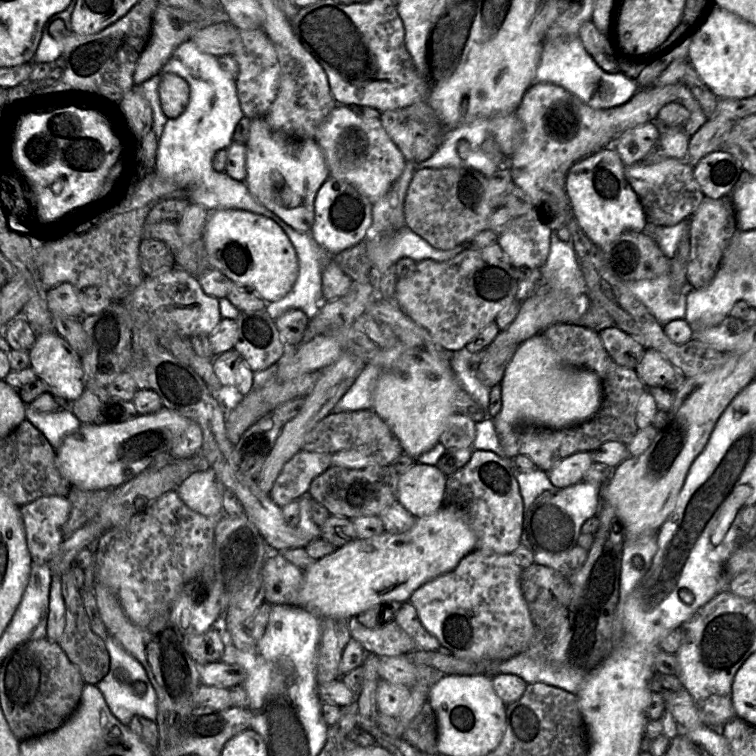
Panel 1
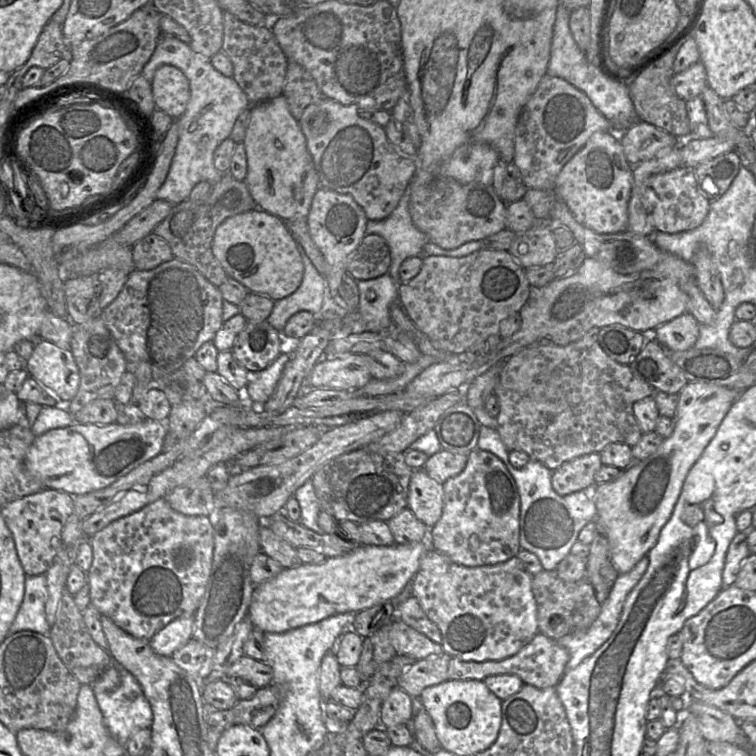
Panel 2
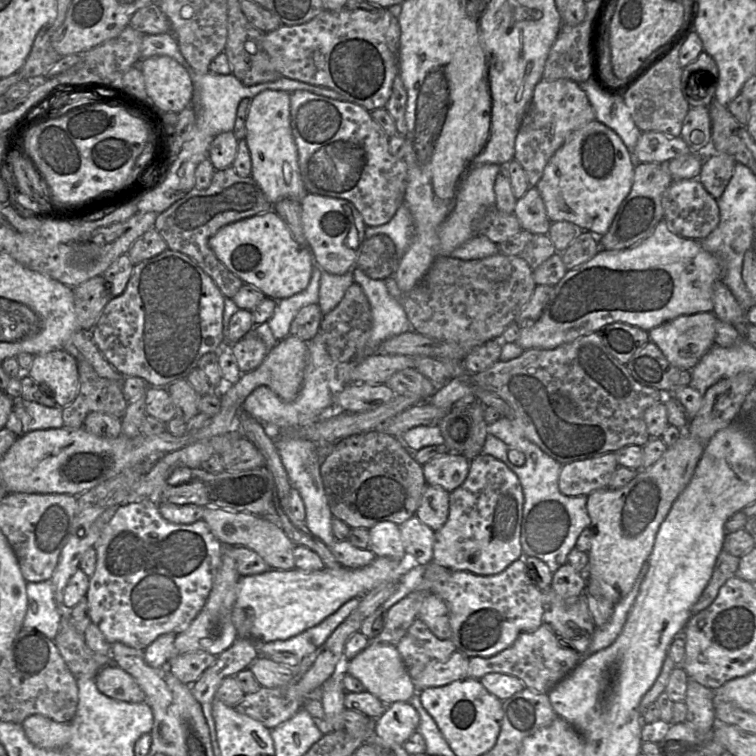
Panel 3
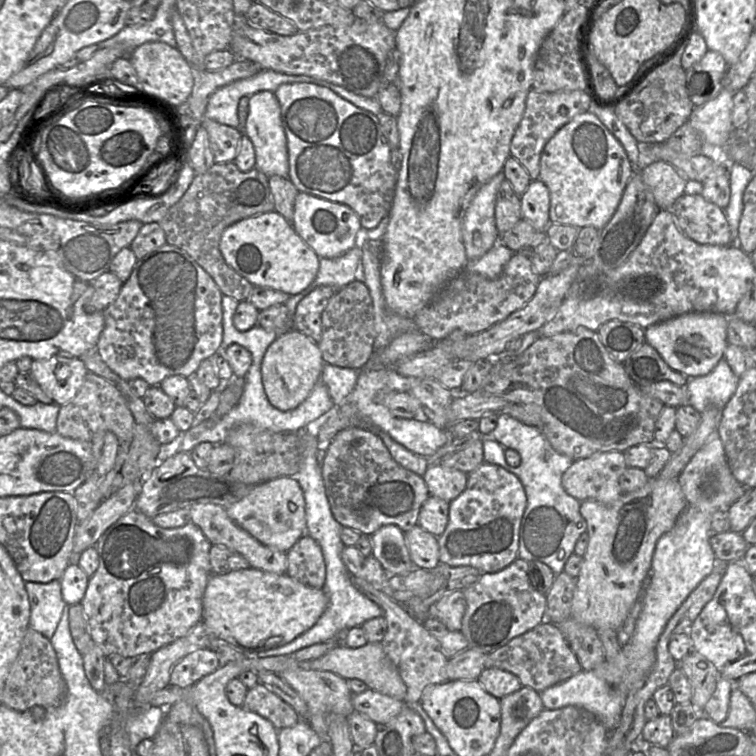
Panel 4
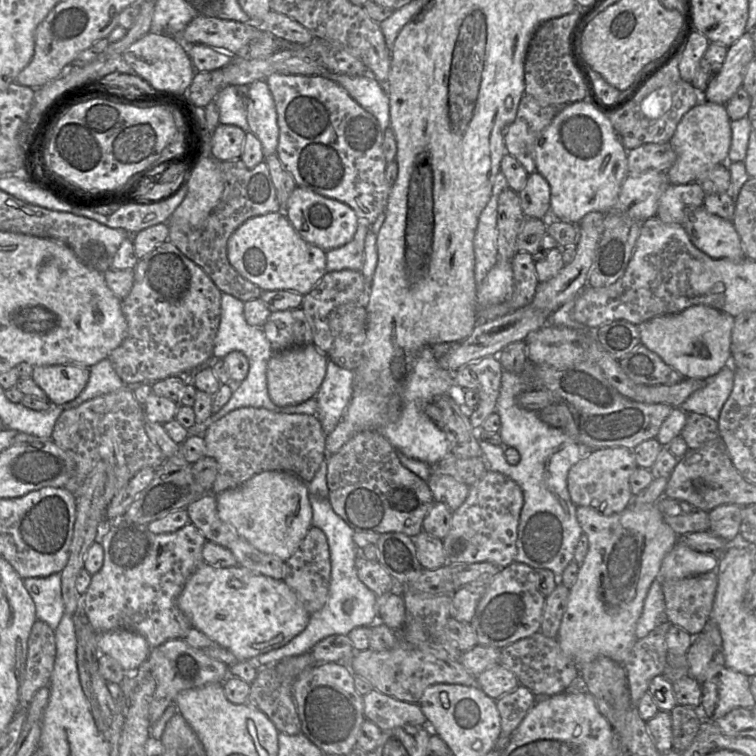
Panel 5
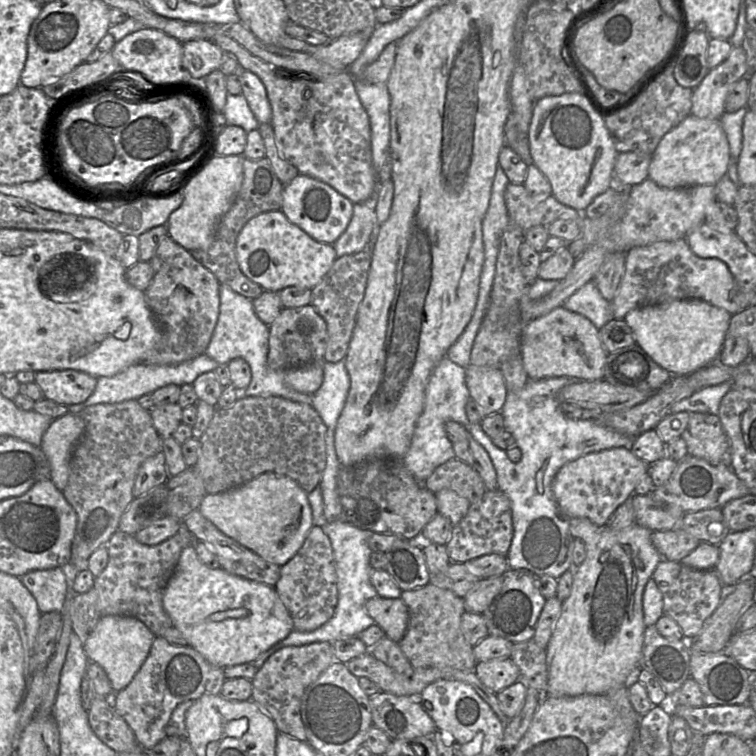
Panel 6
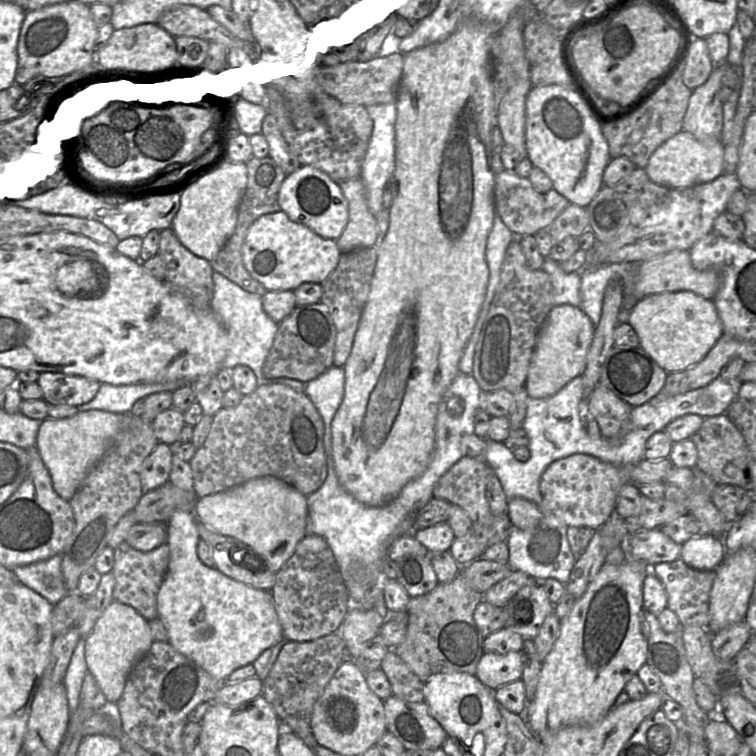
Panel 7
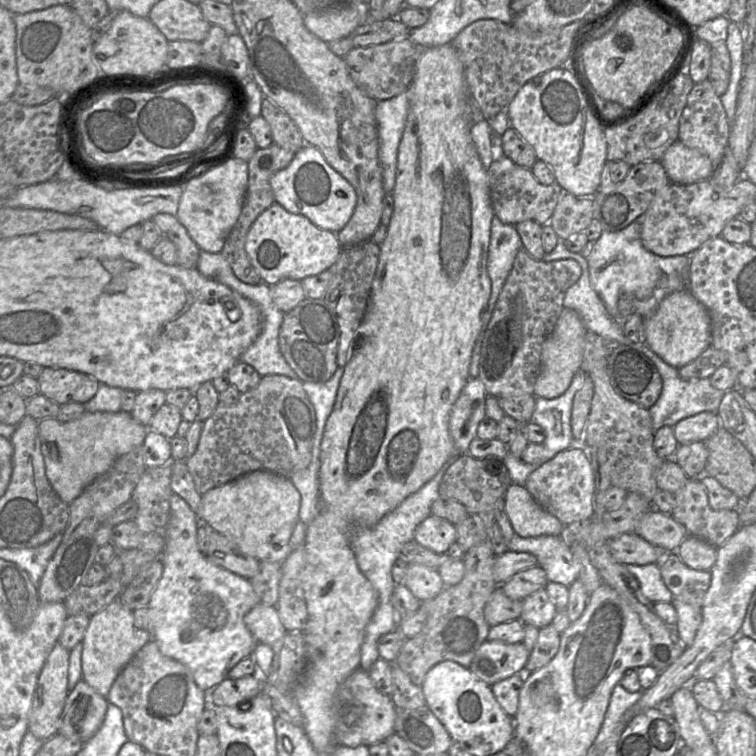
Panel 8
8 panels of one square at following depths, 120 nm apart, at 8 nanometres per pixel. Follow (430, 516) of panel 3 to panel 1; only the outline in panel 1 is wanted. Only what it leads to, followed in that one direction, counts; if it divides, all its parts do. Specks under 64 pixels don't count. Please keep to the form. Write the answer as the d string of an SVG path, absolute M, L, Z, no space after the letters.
M415 462L399 476L397 501L417 518L445 504L446 477L436 465Z

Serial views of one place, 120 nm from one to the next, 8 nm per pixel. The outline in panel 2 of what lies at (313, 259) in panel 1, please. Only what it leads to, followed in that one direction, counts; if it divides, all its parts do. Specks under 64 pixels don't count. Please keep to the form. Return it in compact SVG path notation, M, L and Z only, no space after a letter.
M301 247L299 252L304 264L304 274L300 286L289 296L274 301L271 314L266 319L282 333L287 321L299 311L320 313L327 299L325 277L318 272Z

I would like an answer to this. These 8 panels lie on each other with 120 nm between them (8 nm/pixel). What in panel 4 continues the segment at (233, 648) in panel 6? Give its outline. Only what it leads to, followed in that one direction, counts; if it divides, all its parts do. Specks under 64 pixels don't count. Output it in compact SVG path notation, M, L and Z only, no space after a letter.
M256 568L212 574L203 594L202 620L212 635L249 653L283 646L309 630L320 618L328 604L323 589L306 586L286 573L275 574Z

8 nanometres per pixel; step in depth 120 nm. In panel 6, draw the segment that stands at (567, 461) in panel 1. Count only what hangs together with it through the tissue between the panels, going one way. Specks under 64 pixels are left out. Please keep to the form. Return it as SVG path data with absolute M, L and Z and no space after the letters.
M611 448L566 463L555 475L552 491L560 509L570 519L586 518L604 526L618 507L632 497L638 481L648 471L649 465L629 449Z

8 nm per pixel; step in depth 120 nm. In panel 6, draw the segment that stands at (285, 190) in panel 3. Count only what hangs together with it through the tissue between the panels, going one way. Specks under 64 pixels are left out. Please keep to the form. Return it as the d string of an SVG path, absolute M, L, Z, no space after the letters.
M240 70L242 94L259 124L271 123L272 110L266 88L260 78L249 70Z

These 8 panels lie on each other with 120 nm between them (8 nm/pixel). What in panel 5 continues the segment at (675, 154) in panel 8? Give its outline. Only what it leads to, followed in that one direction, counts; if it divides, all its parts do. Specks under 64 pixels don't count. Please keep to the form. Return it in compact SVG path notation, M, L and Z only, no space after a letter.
M702 100L690 109L669 141L677 156L674 164L665 172L669 183L693 183L716 165L726 163L731 144L730 123L725 105Z

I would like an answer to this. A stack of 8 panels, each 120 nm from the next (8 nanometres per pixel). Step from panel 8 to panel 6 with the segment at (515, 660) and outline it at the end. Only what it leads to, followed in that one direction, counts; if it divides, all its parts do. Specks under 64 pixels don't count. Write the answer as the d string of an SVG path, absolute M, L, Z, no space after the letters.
M510 658L477 662L473 671L496 694L520 679L520 671Z

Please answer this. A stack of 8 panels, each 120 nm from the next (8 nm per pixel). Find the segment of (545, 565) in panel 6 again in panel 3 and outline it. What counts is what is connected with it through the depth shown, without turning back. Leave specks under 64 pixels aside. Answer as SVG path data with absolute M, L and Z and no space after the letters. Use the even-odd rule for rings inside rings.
M501 416L497 421L487 424L486 431L488 434L482 453L502 461L516 474L522 487L524 503L520 542L523 556L542 560L554 573L567 563L568 554L575 547L578 536L590 526L591 520L586 508L587 496L562 494L558 487L558 479L563 465L519 434L507 417ZM510 448L517 449L524 454L523 466L515 466L508 460L507 451Z

